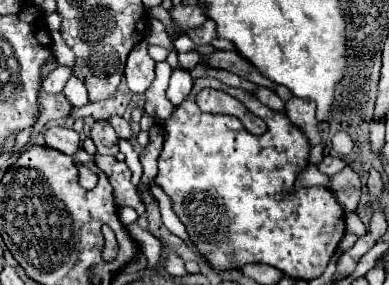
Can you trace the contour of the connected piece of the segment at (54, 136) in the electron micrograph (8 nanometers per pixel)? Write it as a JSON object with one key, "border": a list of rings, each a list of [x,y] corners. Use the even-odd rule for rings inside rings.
{"border":[[[49,127],[43,133],[43,137],[45,137],[45,147],[57,149],[65,155],[75,155],[75,151],[81,145],[79,135],[73,129],[65,129],[65,127]]]}

